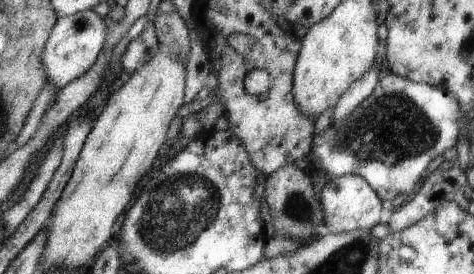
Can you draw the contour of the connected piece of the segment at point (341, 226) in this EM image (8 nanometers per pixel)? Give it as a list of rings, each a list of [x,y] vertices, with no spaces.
[[[343,175],[330,177],[321,191],[321,204],[324,209],[324,226],[326,232],[339,234],[339,232],[353,232],[356,230],[370,231],[379,224],[381,216],[381,200],[372,185],[357,175]]]

